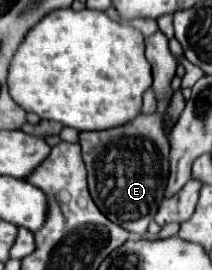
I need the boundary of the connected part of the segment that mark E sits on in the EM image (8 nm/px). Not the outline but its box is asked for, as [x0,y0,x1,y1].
[80,114,170,236]

